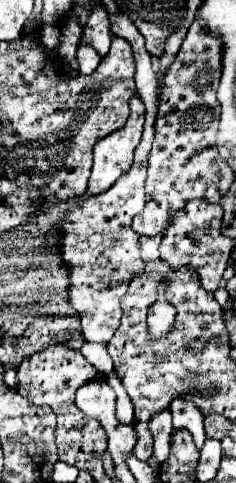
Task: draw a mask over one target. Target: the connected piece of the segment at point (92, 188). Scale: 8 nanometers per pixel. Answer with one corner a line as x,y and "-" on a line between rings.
135,95
131,101
131,115
125,127
113,137
101,139
93,149
93,169
87,191
91,195
105,193
123,173
133,165
133,151
141,141
141,129
145,121
145,107

